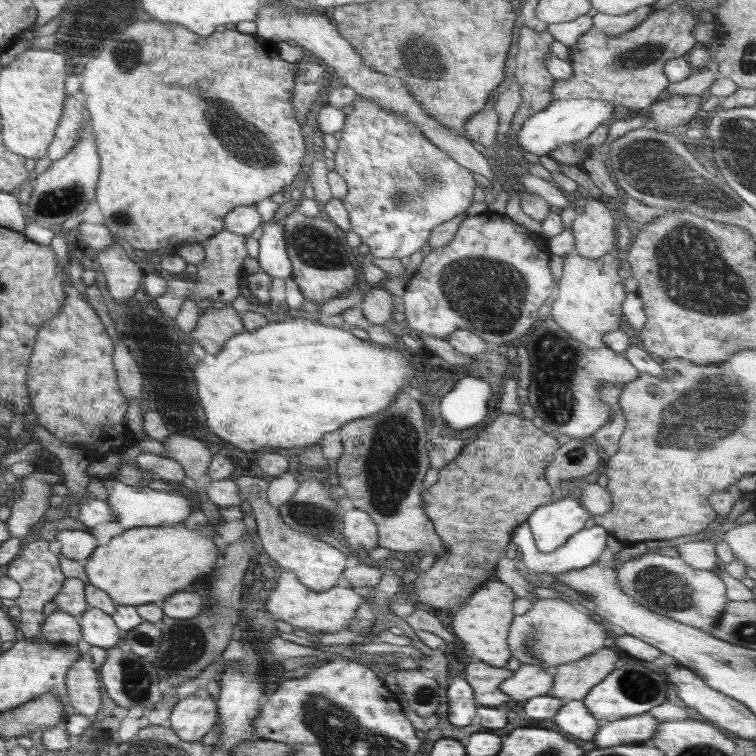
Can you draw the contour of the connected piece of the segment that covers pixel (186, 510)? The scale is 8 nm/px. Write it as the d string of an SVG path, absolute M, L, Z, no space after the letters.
M110 477L110 478L105 479L105 488L108 492L108 499L106 501L108 501L108 504L112 507L112 510L114 511L115 521L117 520L117 523L121 524L121 526L125 528L125 530L131 529L132 527L160 527L160 526L171 527L174 525L182 524L182 522L184 522L190 516L191 509L194 507L190 503L190 500L186 498L186 496L178 493L178 486L177 486L177 491L174 491L174 492L158 491L158 490L150 489L147 486L146 487L128 486L127 484L120 482L116 477Z

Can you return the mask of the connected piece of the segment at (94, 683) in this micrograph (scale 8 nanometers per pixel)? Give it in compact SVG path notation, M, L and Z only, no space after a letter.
M81 654L66 674L68 700L75 714L94 718L102 706L102 684L100 674L91 666L92 657Z

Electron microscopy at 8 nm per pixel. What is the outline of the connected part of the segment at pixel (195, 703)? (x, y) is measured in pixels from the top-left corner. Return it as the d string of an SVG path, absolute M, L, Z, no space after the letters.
M187 696L175 702L169 718L170 728L188 742L200 741L219 719L217 702L210 696Z

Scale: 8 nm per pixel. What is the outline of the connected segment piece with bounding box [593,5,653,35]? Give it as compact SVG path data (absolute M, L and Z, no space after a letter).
M642 5L626 14L611 15L600 12L593 16L593 26L609 35L619 35L632 30L652 12L651 5Z

